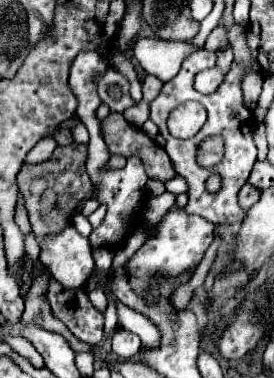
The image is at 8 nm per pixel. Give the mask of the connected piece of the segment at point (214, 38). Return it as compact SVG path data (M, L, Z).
M220 22L207 37L205 49L216 51L228 45L227 32L224 25Z

